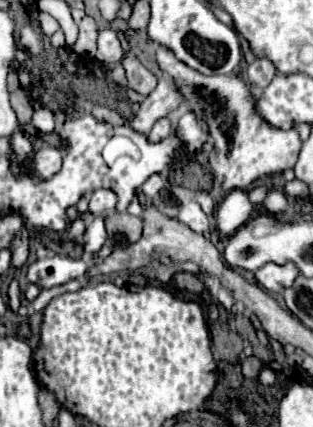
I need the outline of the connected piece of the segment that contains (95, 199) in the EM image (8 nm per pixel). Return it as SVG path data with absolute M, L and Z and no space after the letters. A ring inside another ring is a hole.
M98 189L90 195L90 213L96 215L106 215L114 209L116 205L116 197L114 193L110 193L110 189Z

